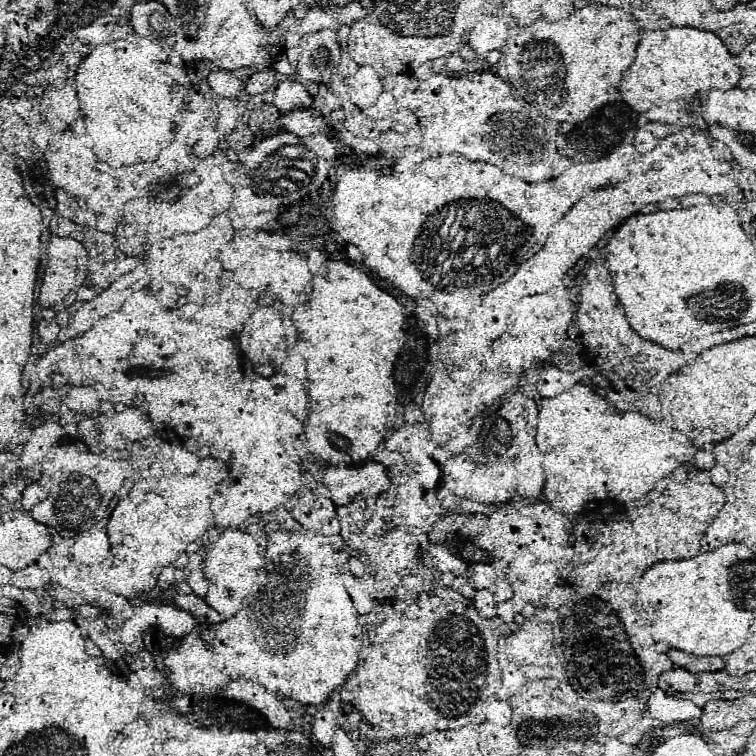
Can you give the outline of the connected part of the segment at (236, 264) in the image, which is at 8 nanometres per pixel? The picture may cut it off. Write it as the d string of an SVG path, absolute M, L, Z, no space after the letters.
M236 236L232 238L232 242L228 242L224 246L224 250L220 252L218 260L222 262L224 270L238 270L252 254L256 252L256 244L250 240L250 238L242 238L242 236Z

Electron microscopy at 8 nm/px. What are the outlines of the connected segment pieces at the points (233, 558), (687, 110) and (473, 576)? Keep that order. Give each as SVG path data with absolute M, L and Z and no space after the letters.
M226 530L220 534L218 542L210 550L206 558L206 576L210 580L210 590L208 590L208 604L216 608L222 616L234 616L240 610L240 604L244 596L250 592L254 578L258 576L258 570L262 568L264 559L258 556L256 544L248 532L242 530Z
M678 26L642 34L636 50L636 60L632 68L620 78L618 94L646 120L684 128L704 112L706 98L712 88L726 90L736 82L736 60L714 34Z
M472 564L468 566L468 580L474 590L490 588L496 580L496 568L490 564Z

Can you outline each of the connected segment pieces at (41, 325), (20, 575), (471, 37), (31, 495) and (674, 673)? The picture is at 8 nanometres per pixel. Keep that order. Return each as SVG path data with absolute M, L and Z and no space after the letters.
M44 318L38 320L36 330L38 330L38 338L40 338L44 344L52 342L52 340L58 336L58 332L60 332L60 328L58 328L58 324L56 324L54 320L44 320Z
M30 564L18 572L12 572L10 584L16 588L22 588L22 590L38 590L46 584L44 570L38 564Z
M496 16L482 18L468 34L468 48L478 56L484 58L492 50L500 50L506 42L508 34L504 22Z
M28 484L24 494L22 494L22 506L30 512L38 502L42 502L46 498L44 490L40 488L40 484Z
M670 668L662 678L660 678L660 690L666 694L672 692L690 692L698 686L698 676L684 670L684 668Z

